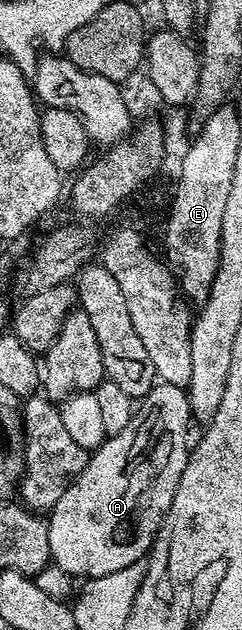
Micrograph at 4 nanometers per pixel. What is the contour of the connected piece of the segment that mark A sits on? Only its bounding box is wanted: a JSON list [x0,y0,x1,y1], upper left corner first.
[49,383,192,579]

